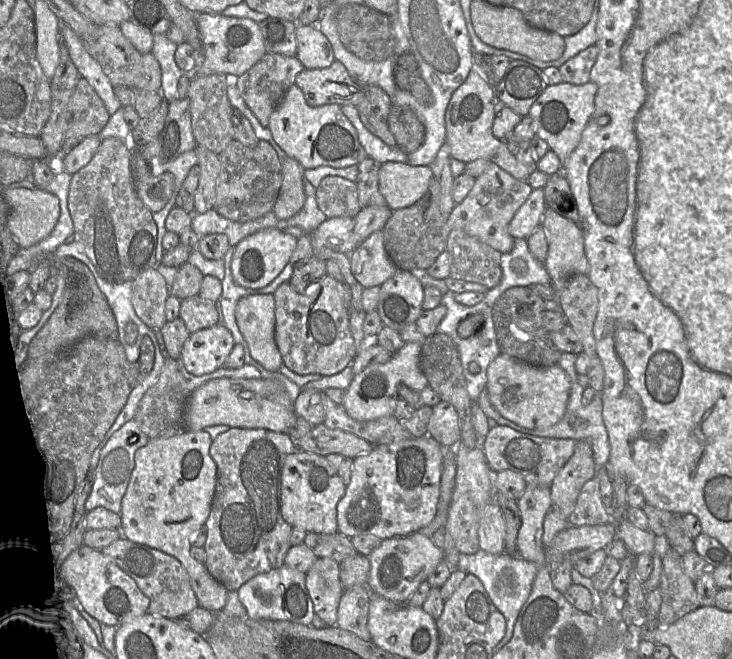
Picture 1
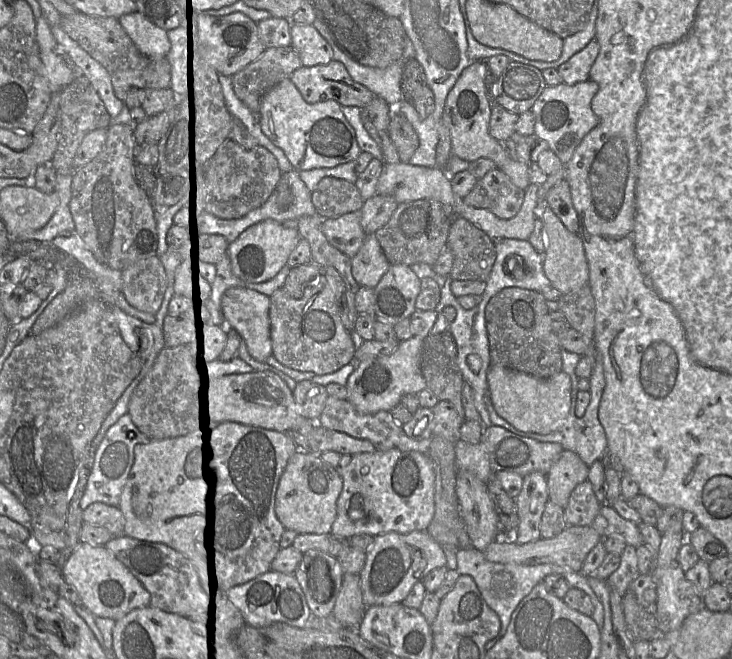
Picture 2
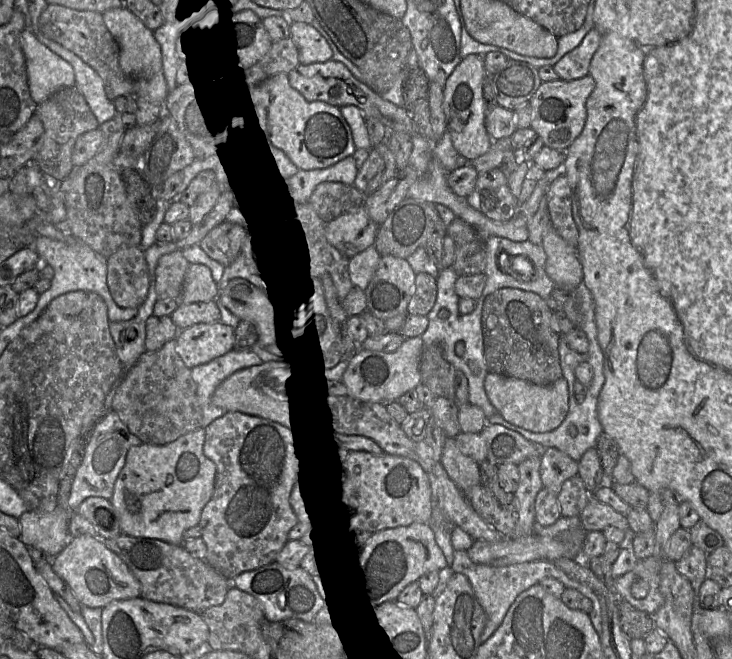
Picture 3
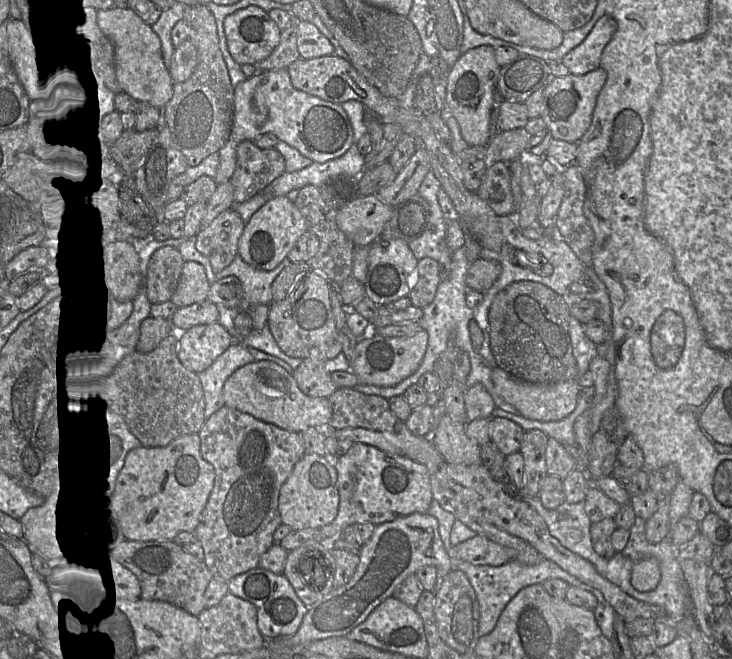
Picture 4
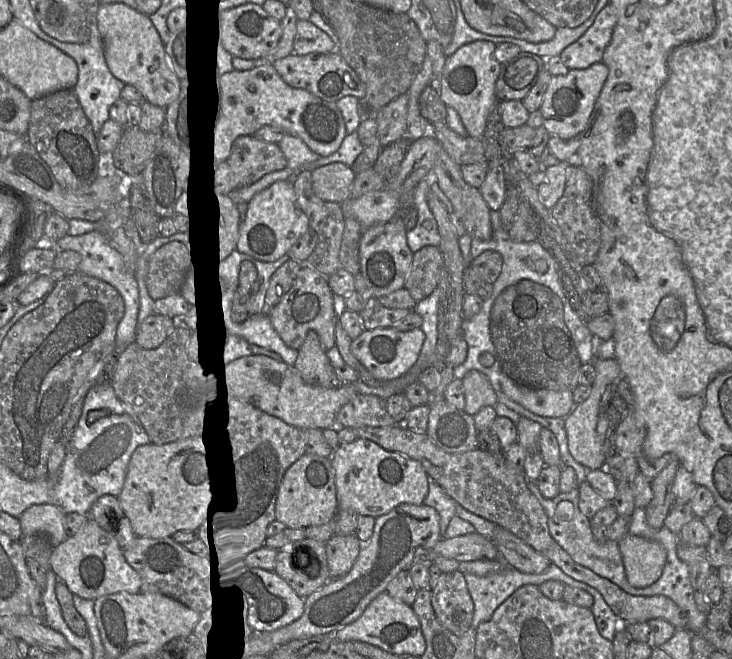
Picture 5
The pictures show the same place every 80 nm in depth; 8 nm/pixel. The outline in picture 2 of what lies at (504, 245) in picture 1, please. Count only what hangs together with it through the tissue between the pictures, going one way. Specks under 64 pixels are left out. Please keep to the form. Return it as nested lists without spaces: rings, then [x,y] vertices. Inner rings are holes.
[[[495,167],[477,180],[463,202],[488,210],[500,219],[510,219],[519,212],[524,197],[525,190],[517,187],[502,170]]]

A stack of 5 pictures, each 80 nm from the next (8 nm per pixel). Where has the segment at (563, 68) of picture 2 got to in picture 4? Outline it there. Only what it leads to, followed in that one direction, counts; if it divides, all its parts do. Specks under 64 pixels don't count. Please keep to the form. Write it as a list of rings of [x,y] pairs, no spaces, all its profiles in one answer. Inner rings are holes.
[[[604,14],[585,39],[563,56],[562,63],[574,75],[583,75],[598,68],[603,49],[611,40],[615,30],[615,19]]]

